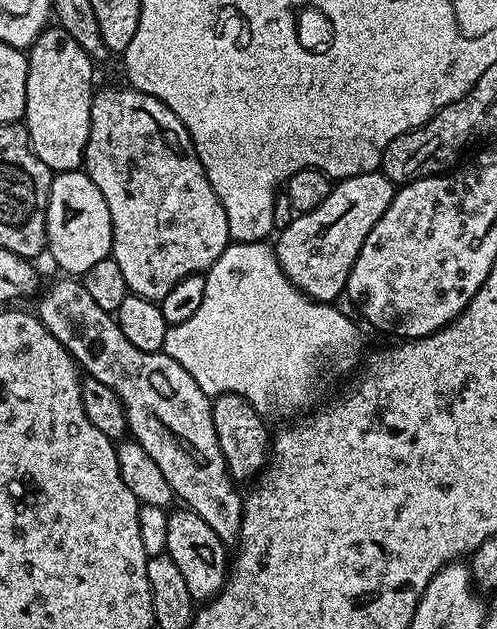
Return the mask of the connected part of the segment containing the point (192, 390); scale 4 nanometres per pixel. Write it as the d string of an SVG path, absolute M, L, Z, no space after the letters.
M63 276L61 280L55 281L49 288L49 290L42 296L39 302L39 310L37 309L37 316L45 324L46 330L50 332L52 336L63 346L66 347L71 357L76 362L76 365L90 378L95 378L101 384L105 384L106 387L112 388L115 395L122 400L124 408L126 408L126 420L128 431L134 441L137 441L144 448L145 452L148 452L149 456L152 457L153 462L157 464L157 468L161 469L161 474L165 476L165 480L169 481L172 493L176 496L176 499L183 500L182 502L188 509L197 512L205 524L208 524L209 528L213 530L219 536L223 544L229 548L234 547L239 540L240 524L243 519L243 496L242 493L238 492L238 485L236 484L231 473L228 471L228 466L225 464L224 453L221 452L221 446L217 441L216 429L213 425L212 418L212 399L210 395L201 391L201 388L197 387L197 382L190 376L189 372L185 371L185 368L181 367L181 364L177 360L173 360L171 356L159 351L157 353L142 352L135 345L129 344L129 340L126 339L124 332L119 326L118 319L108 310L98 307L94 302L93 296L86 292L82 281L78 279Z

